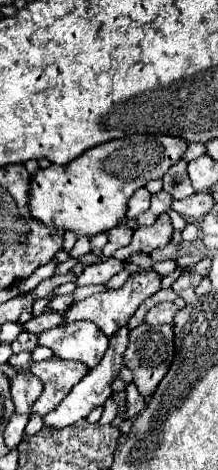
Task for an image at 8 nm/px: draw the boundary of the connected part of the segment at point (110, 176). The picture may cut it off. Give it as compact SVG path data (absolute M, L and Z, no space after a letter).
M131 135L87 149L67 165L51 165L31 175L29 213L39 223L93 237L115 227L127 211L131 193L151 179L161 179L187 149L187 141L169 135Z

